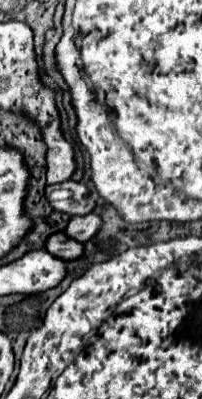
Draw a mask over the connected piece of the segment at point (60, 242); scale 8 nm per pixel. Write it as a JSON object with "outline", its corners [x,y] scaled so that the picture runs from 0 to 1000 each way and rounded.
{"outline":[[[282,581],[282,586],[243,591],[243,602],[223,607],[223,627],[243,627],[252,642],[282,642],[302,652],[371,652],[381,642],[401,642],[411,612],[371,607],[361,596],[322,591],[312,581]]]}

